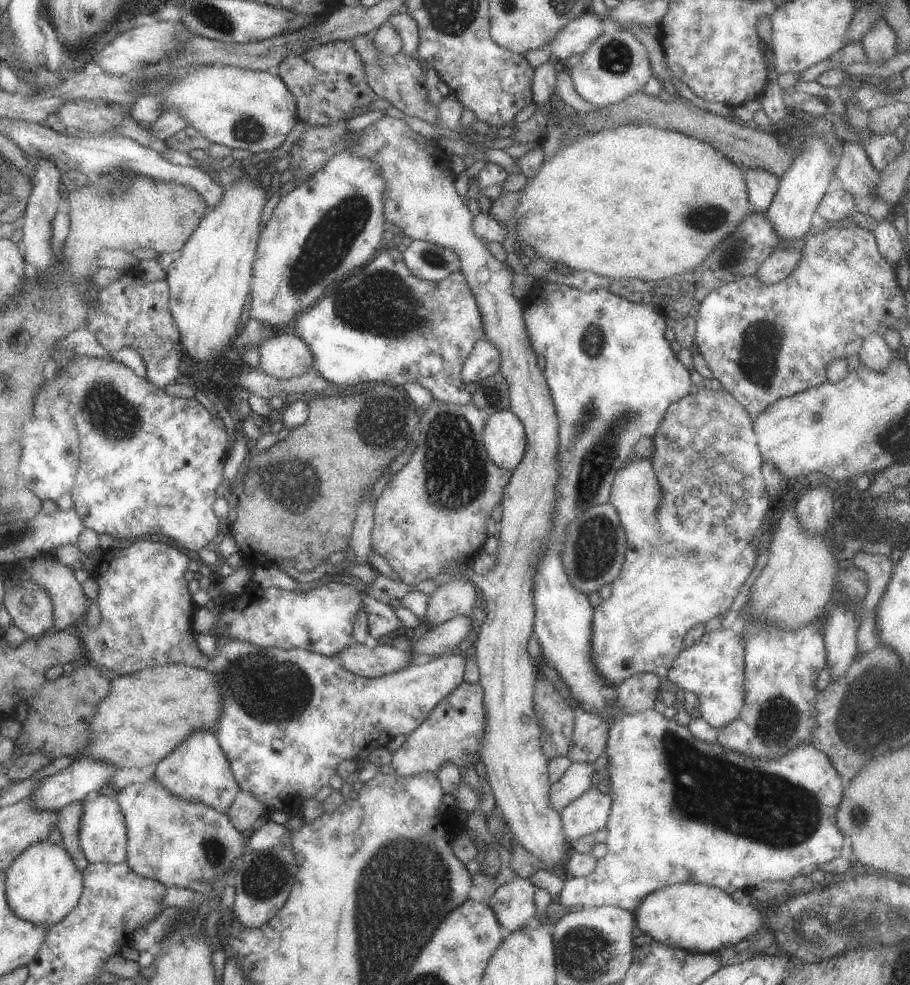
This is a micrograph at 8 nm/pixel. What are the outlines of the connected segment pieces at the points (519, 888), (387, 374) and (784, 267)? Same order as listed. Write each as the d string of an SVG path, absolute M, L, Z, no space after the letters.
M522 877L511 878L509 882L498 886L491 907L506 934L517 932L540 916L533 905L533 890L535 888L529 879Z
M395 247L392 248L380 248L368 260L361 268L357 268L353 272L346 274L339 278L339 280L334 281L327 287L327 290L323 293L323 296L311 306L307 308L306 311L301 312L299 316L295 316L295 320L289 324L287 330L292 334L295 334L309 350L311 354L311 368L316 373L319 373L327 382L335 382L335 384L341 384L341 386L353 386L353 384L359 384L359 382L389 382L393 384L393 387L400 386L405 382L419 384L429 391L433 401L439 401L444 403L459 404L459 406L465 406L466 404L471 404L471 394L465 390L465 384L463 380L459 380L459 370L467 358L467 354L471 352L471 348L483 340L483 328L481 328L481 316L479 316L479 308L473 300L473 295L471 290L463 278L461 271L451 272L447 278L442 278L436 281L427 281L421 278L415 278L407 270L407 266L403 264L401 260L401 254Z
M779 246L759 264L753 276L763 286L771 286L781 282L795 268L797 260L801 258L801 249L792 247L780 248Z

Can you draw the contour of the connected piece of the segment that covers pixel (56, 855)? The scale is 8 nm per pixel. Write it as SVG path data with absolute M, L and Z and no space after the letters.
M39 840L27 846L4 870L5 900L7 908L29 924L49 928L55 926L63 916L77 904L81 892L81 871L75 868L73 860L61 844Z

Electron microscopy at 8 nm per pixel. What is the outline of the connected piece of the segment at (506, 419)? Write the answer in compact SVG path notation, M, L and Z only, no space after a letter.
M509 409L495 412L485 419L481 428L481 444L495 466L512 471L525 452L523 426Z

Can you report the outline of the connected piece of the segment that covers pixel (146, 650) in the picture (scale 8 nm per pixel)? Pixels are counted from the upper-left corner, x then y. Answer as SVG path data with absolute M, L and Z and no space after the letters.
M138 540L125 548L101 551L100 559L93 570L97 582L96 596L99 608L99 624L89 628L85 622L79 628L79 642L85 650L84 655L92 665L107 668L118 675L133 674L143 668L166 664L207 668L208 658L195 646L194 634L191 634L191 614L195 609L183 573L188 568L189 558L168 544L150 540Z

